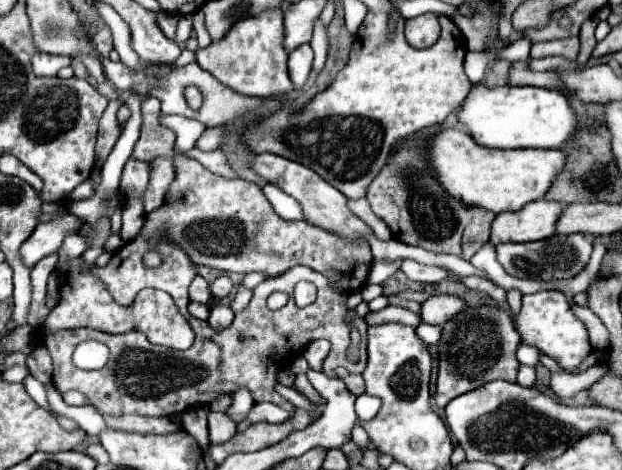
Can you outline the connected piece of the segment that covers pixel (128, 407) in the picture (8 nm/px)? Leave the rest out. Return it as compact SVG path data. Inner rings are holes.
M293 267L291 271L285 271L283 277L275 277L275 279L267 279L263 283L259 283L253 291L253 299L249 303L249 307L245 311L239 311L231 323L231 327L227 327L223 331L223 347L219 347L219 333L215 333L207 321L199 321L199 319L191 319L189 317L189 325L193 327L195 331L195 341L193 345L187 349L187 351L173 351L173 349L167 349L167 347L157 347L157 345L149 345L147 337L139 331L131 331L131 333L125 333L125 335L107 335L103 331L93 331L93 329L73 329L73 331L57 331L57 333L41 333L41 339L39 339L39 345L47 347L49 349L49 355L53 359L53 385L59 393L65 393L69 389L75 389L75 391L81 391L87 399L89 399L89 405L93 405L101 415L109 415L109 417L121 417L121 415L153 415L153 417L167 417L167 415L175 415L175 413L181 413L185 411L187 407L193 407L195 403L211 403L219 393L223 391L237 391L239 387L247 387L251 393L253 393L253 399L257 403L261 401L273 401L275 405L279 405L281 409L285 411L293 411L293 405L283 399L279 393L275 393L275 389L271 387L271 379L273 379L273 385L277 383L277 373L281 371L281 367L287 363L285 357L289 357L289 363L293 357L297 357L307 341L311 339L327 339L333 347L331 351L339 351L339 355L345 357L345 343L349 347L349 333L351 329L355 327L361 335L361 359L359 365L351 365L347 363L347 371L349 373L355 373L355 385L347 385L351 393L355 395L361 395L365 391L365 383L363 383L363 369L365 369L365 363L367 363L367 323L357 317L351 309L345 307L345 301L347 301L347 295L339 295L339 291L335 293L335 287L331 287L327 283L327 277L323 277L321 273L317 271L311 271L309 267ZM299 281L311 281L315 283L317 287L317 299L315 303L307 305L307 307L297 307L293 303L293 287L299 283ZM285 289L283 293L289 295L289 301L285 307L277 309L277 311L271 311L267 307L267 297L275 291L281 291ZM239 335L245 335L245 341L239 341ZM87 339L95 339L95 341L101 341L109 347L109 363L99 369L99 371L83 371L83 369L77 369L71 361L71 355L73 355L73 349L81 343L81 341L87 341Z

